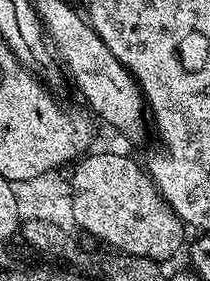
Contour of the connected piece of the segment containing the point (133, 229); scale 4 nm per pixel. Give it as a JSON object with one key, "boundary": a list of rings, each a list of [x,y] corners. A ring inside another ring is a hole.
{"boundary":[[[95,153],[78,159],[76,170],[69,174],[76,227],[100,238],[112,251],[166,263],[166,258],[173,257],[183,246],[185,223],[175,215],[140,163],[138,166],[123,154]]]}

